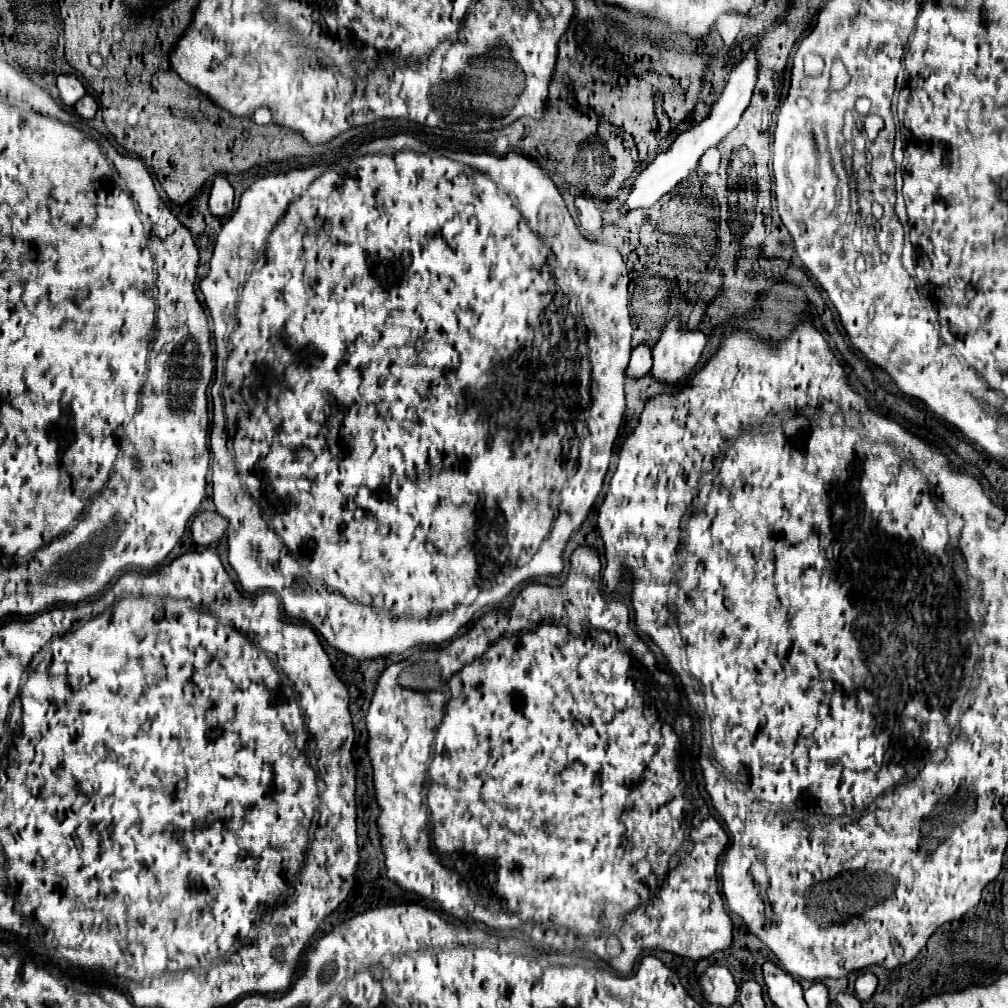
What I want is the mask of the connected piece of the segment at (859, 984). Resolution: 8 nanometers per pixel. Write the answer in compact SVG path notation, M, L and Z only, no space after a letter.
M873 972L861 974L861 976L857 978L857 982L855 982L855 996L857 996L859 1000L867 1002L867 1000L875 994L877 982L879 982L879 980L877 980L877 976L875 976Z

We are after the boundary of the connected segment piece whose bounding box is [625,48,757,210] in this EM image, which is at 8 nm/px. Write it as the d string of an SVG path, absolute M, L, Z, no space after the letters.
M751 48L747 52L747 56L733 68L723 94L711 108L711 114L701 124L691 126L691 128L683 130L681 134L677 134L671 148L667 152L655 156L653 164L649 164L649 168L639 172L633 190L625 200L625 208L627 210L649 208L649 204L655 204L661 196L665 196L665 192L671 192L681 180L685 180L685 176L697 166L697 160L703 156L703 152L709 150L711 146L717 146L739 124L741 114L749 106L749 100L751 100L751 94L755 88L755 80L757 80L757 56L755 56L755 48Z

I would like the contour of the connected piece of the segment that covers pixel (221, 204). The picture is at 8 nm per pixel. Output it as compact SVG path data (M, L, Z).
M217 176L213 180L209 194L209 212L213 216L227 216L231 210L233 210L233 188L223 176Z

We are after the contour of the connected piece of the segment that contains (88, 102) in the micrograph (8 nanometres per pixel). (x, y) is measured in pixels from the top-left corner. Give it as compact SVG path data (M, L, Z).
M91 94L83 96L77 104L75 104L75 112L83 118L83 120L91 120L97 114L97 102Z

